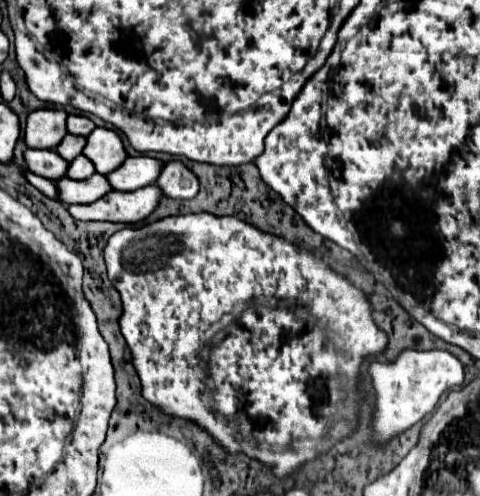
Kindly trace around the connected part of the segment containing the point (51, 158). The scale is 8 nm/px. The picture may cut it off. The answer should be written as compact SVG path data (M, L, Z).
M26 150L24 152L24 160L26 160L26 166L30 172L38 174L38 176L44 176L44 178L50 178L50 180L58 180L62 176L66 176L66 170L68 170L68 162L62 160L58 156L56 150Z

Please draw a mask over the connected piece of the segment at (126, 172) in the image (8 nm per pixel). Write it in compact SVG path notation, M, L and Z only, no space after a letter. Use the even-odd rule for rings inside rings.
M134 156L126 158L126 162L110 172L106 178L114 186L114 190L132 192L138 188L144 188L148 184L154 184L164 168L164 162L150 156Z

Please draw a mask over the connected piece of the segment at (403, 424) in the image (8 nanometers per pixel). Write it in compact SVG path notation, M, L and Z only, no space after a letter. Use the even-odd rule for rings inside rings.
M404 350L392 364L370 366L374 390L376 390L376 414L374 414L374 436L376 446L384 446L392 436L404 432L428 412L434 410L442 392L456 388L464 382L462 362L446 350Z

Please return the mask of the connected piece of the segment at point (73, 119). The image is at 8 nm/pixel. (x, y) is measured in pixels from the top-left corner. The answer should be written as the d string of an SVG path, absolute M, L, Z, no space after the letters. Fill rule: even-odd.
M78 114L68 116L68 132L70 132L70 134L88 136L94 128L96 128L96 124L94 124L88 116L78 116Z

